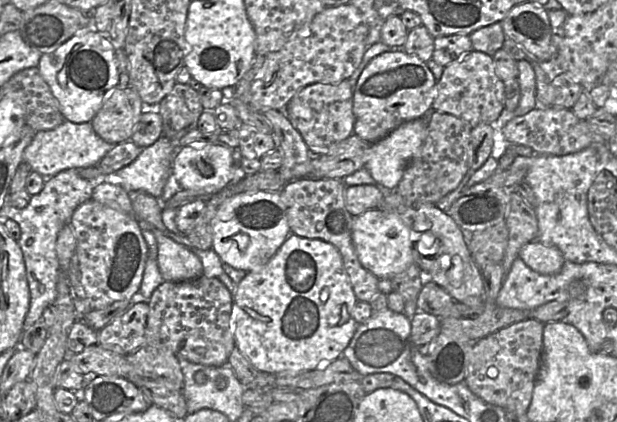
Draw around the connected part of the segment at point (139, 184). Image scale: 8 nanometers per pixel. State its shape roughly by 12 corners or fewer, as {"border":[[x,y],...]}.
{"border":[[161,136],[115,172],[127,192],[161,201],[180,149]]}

